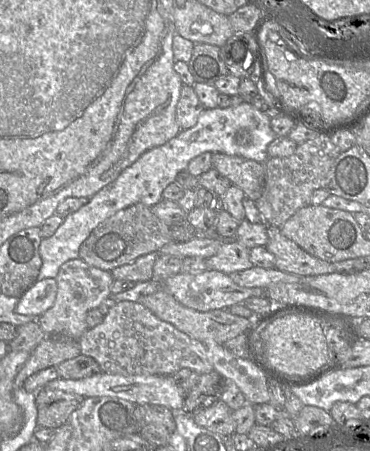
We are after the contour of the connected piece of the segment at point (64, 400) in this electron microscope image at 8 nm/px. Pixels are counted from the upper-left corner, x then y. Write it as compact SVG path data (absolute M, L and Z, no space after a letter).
M42 387L35 392L37 427L57 429L69 421L72 412L81 403L81 398L62 390Z

